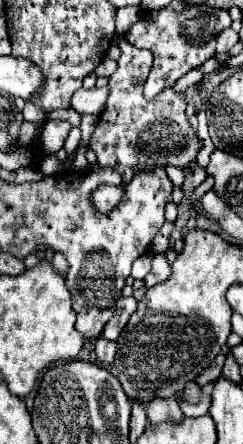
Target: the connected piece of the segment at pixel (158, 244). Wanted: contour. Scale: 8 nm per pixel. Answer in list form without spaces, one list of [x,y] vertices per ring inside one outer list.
[[[164,222],[164,226],[160,228],[160,232],[154,236],[152,244],[150,244],[150,252],[152,254],[162,254],[170,248],[170,234],[172,234],[174,224],[172,222]]]

